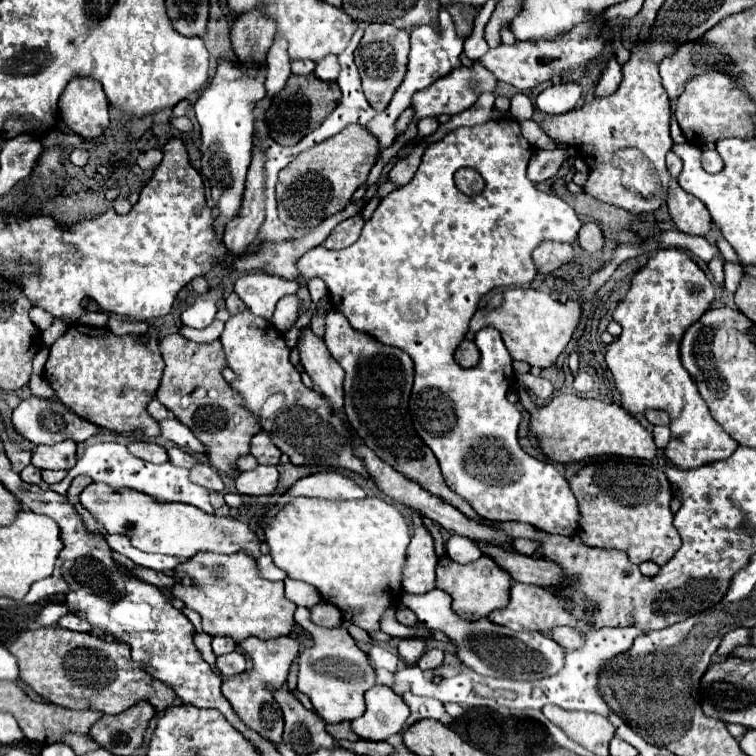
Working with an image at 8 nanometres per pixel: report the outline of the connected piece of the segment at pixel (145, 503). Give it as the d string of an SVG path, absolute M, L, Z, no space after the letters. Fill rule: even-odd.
M94 482L80 494L80 504L104 526L108 534L126 534L132 546L144 552L170 554L176 558L192 558L196 552L216 552L216 554L236 554L248 552L250 556L262 556L260 540L256 532L246 522L230 516L206 514L196 506L154 500L138 490L122 488L112 490L104 482Z

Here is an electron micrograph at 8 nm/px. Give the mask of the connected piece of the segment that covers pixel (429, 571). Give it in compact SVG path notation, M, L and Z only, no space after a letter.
M422 522L414 524L412 542L408 546L408 556L404 562L402 590L410 594L424 594L436 588L434 568L438 556L434 552L434 540Z

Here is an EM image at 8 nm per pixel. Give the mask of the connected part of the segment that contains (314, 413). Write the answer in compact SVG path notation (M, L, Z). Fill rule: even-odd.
M244 310L226 322L220 342L224 346L228 366L238 374L238 380L232 382L232 388L242 394L248 410L258 416L262 430L266 430L272 436L272 442L284 454L288 454L292 464L328 466L334 470L352 470L368 476L362 460L352 452L352 436L346 422L332 412L328 400L322 394L302 384L300 372L288 360L290 350L282 334L268 320L254 316L250 310ZM278 394L282 396L280 406L266 404Z

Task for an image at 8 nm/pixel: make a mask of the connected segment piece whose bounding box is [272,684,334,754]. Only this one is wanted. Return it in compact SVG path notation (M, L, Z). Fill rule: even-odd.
M286 684L272 688L276 702L284 712L284 742L296 754L312 754L318 748L334 748L332 736L326 732L326 722L312 710L306 710Z

